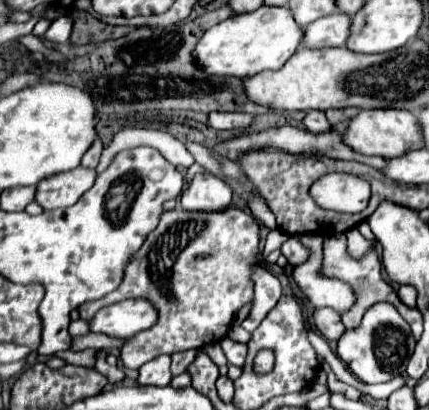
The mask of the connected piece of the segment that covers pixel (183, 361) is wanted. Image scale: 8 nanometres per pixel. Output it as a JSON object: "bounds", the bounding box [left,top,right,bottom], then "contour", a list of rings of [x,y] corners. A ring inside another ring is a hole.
{"bounds":[170,349,196,377],"contour":[[[188,349],[188,351],[174,353],[174,355],[172,355],[172,367],[170,367],[172,377],[184,373],[184,371],[188,369],[188,365],[194,361],[194,357],[196,357],[196,349]]]}

